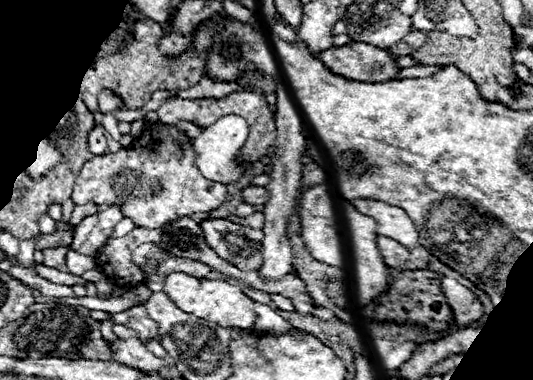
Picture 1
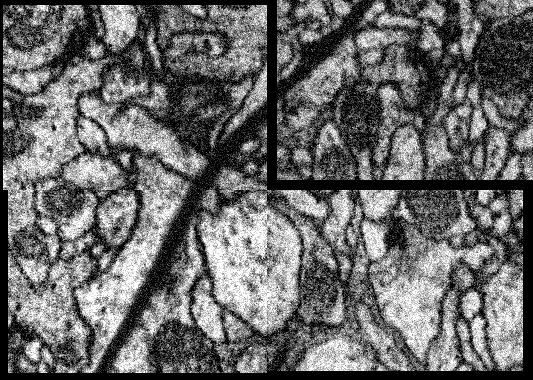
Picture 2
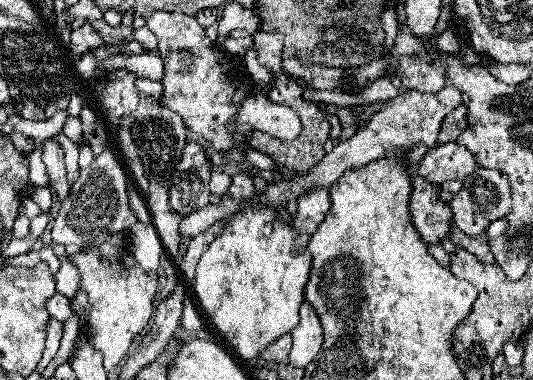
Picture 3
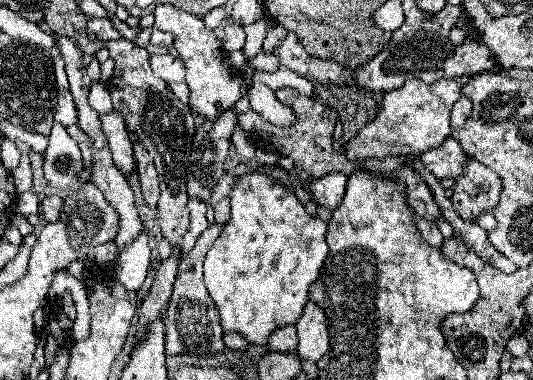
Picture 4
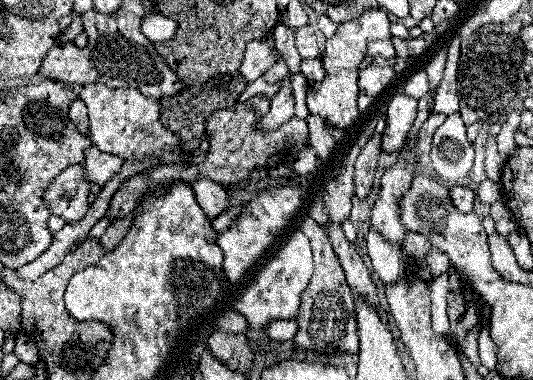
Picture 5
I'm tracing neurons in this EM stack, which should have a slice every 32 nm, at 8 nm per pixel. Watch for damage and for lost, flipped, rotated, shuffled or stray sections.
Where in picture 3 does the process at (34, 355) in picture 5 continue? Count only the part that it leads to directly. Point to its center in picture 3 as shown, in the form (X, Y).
(513, 352)

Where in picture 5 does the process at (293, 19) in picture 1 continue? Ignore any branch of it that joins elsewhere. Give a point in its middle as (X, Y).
(78, 112)

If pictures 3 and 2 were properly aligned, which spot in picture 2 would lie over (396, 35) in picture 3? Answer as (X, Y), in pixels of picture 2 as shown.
(145, 44)

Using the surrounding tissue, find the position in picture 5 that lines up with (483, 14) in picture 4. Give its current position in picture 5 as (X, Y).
(53, 17)

